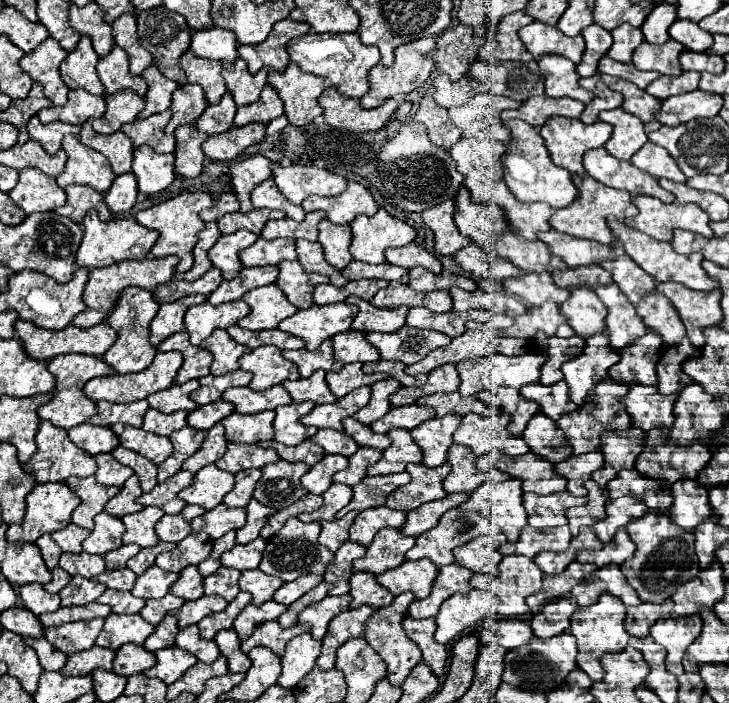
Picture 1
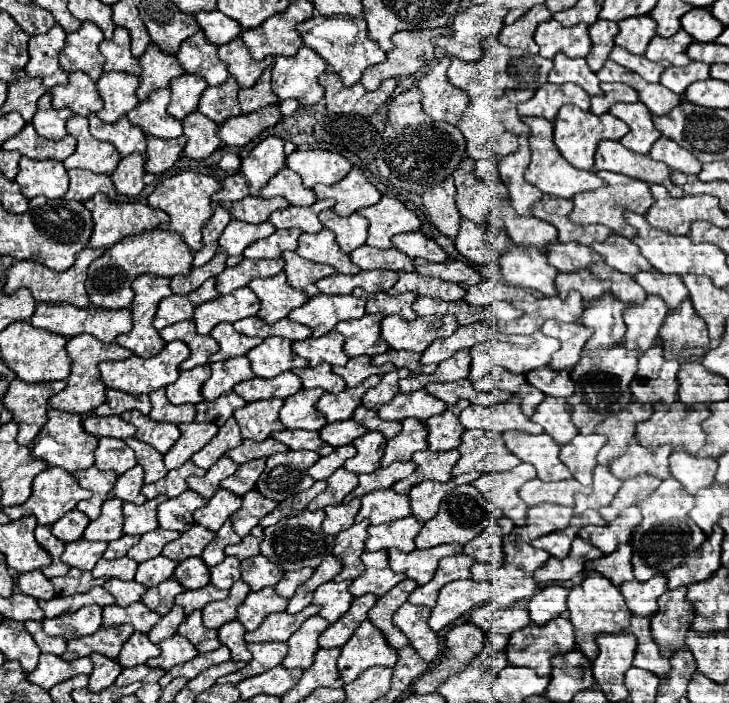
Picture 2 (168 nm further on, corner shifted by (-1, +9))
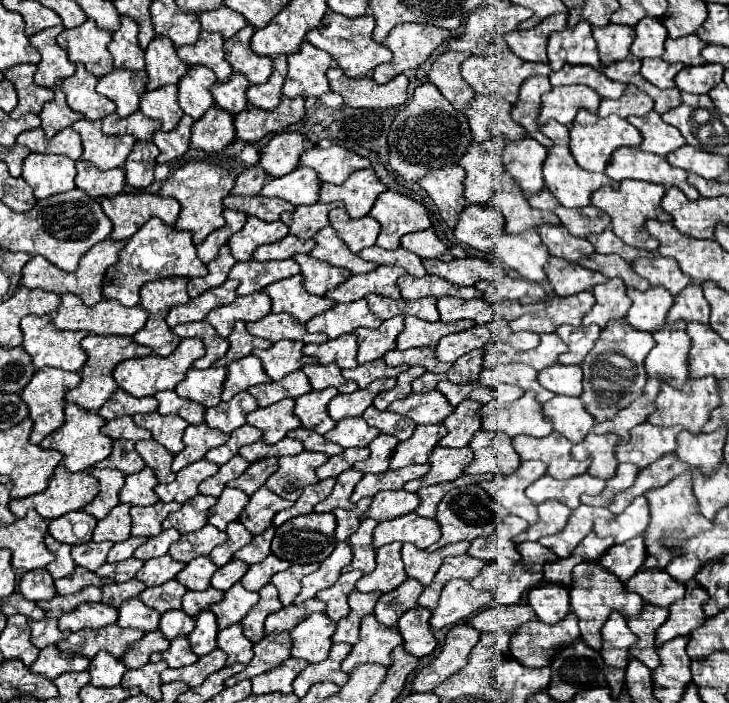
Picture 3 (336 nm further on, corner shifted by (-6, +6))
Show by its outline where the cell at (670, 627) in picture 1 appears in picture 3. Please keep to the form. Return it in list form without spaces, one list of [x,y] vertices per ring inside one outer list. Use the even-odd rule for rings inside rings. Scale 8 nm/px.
[[[694,580],[686,582],[686,590],[688,592],[684,594],[684,598],[674,602],[668,608],[670,616],[658,628],[656,646],[662,646],[678,636],[690,634],[690,630],[702,626],[702,622],[706,620],[706,614],[702,610],[702,606],[706,602],[706,590],[702,590],[702,586],[698,586],[698,582],[694,582]]]

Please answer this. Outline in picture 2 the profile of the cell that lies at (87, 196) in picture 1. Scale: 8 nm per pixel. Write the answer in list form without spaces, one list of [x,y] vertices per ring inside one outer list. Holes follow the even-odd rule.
[[[69,169],[67,173],[69,173],[69,189],[65,193],[65,199],[85,203],[95,193],[105,193],[111,201],[117,201],[117,191],[109,175],[97,175],[87,169]]]

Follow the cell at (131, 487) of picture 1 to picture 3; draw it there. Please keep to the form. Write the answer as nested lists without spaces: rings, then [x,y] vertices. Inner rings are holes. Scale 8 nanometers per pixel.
[[[144,468],[138,474],[130,474],[126,476],[126,484],[120,490],[120,502],[132,504],[132,506],[156,504],[160,500],[154,492],[156,484],[158,484],[158,478],[152,468]]]

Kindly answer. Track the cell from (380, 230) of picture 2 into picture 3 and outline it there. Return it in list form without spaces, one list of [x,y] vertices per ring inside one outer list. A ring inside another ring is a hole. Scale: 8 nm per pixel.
[[[386,190],[384,194],[380,194],[370,210],[370,216],[376,218],[382,226],[376,244],[386,250],[398,248],[404,234],[430,228],[426,208],[396,190]]]

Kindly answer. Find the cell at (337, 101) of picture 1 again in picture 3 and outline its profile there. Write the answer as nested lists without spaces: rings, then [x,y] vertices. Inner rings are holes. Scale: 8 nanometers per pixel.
[[[330,68],[328,80],[330,88],[352,108],[392,108],[406,102],[406,74],[400,74],[386,84],[378,84],[370,76],[348,78],[342,68]]]

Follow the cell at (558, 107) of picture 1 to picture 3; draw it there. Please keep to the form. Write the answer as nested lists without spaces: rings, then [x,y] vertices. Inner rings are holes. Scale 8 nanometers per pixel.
[[[558,86],[542,96],[542,110],[538,116],[538,124],[546,124],[548,120],[558,120],[570,126],[580,108],[588,112],[596,112],[600,106],[600,96],[586,86]]]

